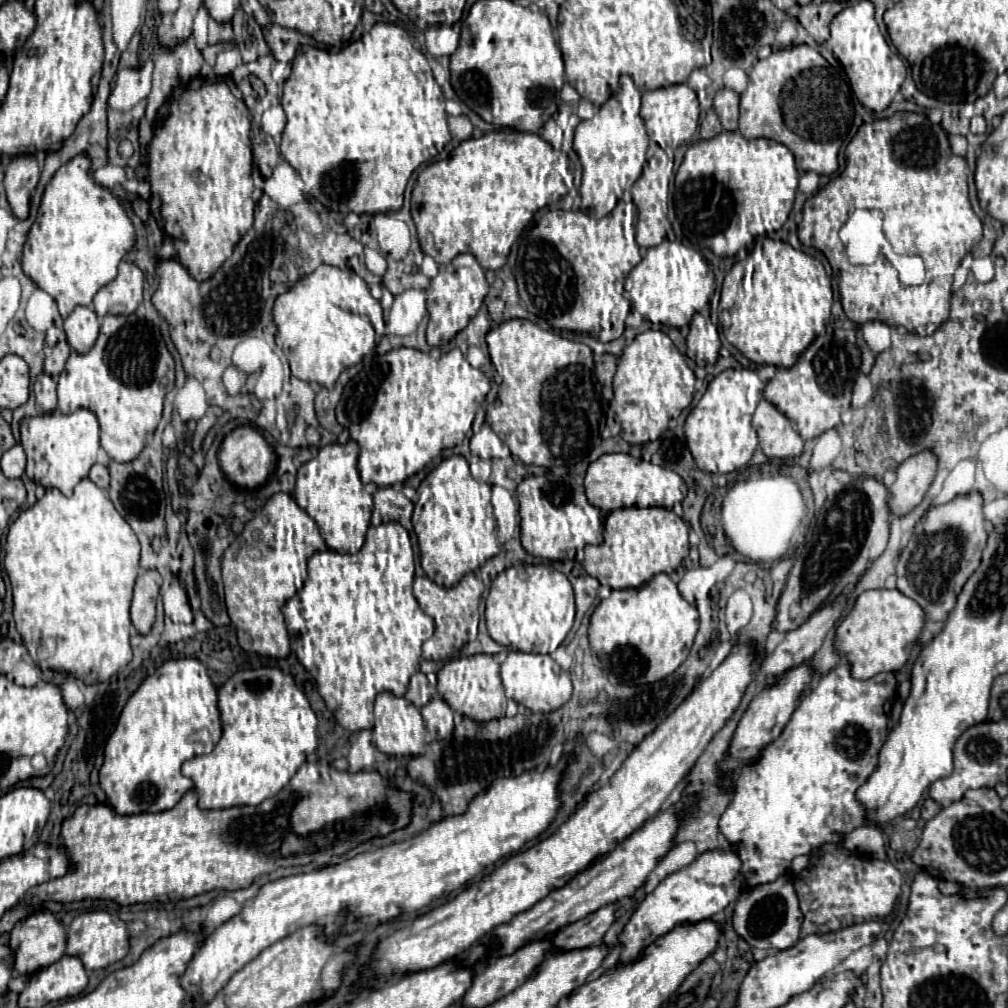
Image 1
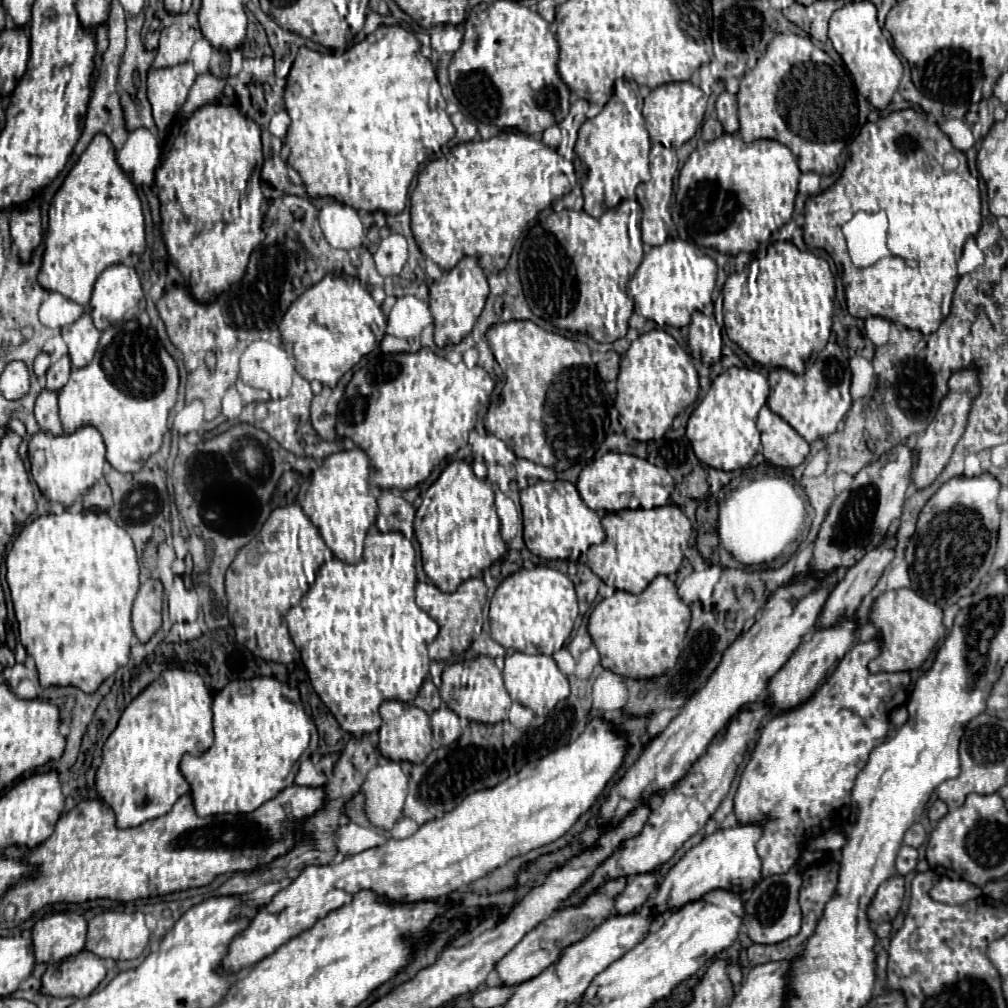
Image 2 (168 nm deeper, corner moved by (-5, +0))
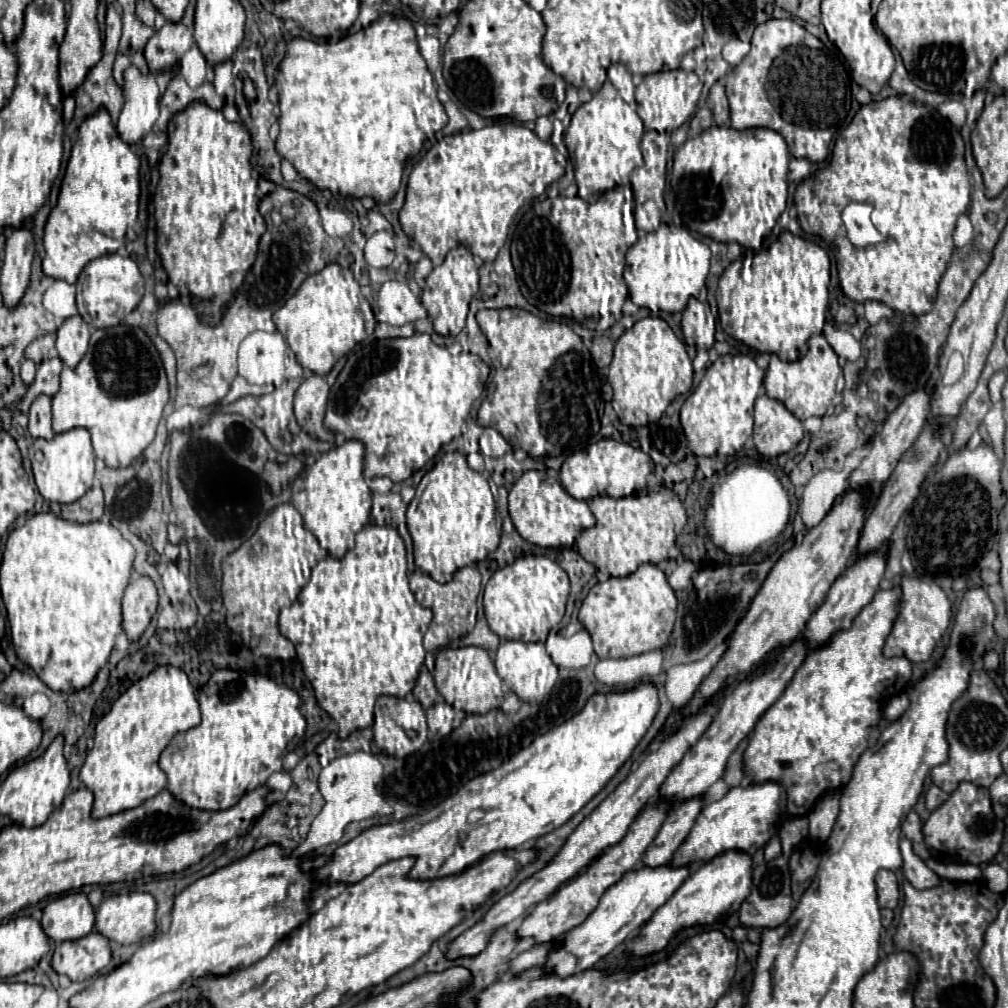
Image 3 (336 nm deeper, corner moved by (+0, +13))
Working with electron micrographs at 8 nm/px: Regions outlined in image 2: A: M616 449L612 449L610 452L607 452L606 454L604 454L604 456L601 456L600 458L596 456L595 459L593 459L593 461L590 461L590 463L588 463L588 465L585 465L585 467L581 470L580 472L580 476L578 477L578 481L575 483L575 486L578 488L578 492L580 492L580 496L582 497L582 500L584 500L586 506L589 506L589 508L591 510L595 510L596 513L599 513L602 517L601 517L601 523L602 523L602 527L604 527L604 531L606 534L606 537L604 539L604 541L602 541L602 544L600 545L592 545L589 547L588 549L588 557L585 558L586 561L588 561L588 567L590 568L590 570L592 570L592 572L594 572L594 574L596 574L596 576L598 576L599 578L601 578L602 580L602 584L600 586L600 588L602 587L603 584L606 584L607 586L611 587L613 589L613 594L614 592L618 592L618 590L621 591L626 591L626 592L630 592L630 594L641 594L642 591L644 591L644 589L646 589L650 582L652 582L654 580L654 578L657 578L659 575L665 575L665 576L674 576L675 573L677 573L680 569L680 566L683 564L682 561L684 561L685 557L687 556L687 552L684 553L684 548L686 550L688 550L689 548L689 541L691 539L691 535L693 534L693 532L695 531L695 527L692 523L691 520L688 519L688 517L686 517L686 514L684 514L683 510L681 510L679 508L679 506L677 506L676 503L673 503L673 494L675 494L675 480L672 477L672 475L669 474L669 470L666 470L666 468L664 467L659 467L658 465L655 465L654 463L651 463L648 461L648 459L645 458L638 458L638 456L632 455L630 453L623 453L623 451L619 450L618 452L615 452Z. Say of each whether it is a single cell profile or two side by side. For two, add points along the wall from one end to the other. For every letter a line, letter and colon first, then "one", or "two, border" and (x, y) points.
A: two, border (672, 503), (650, 508), (623, 508), (606, 512), (602, 516)

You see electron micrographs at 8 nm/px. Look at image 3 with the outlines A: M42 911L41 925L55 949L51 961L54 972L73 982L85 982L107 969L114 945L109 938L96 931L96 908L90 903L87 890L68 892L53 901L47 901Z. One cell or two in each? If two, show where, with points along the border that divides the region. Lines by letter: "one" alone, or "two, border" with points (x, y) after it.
A: two, border (95, 930), (79, 938), (60, 940), (53, 943)

